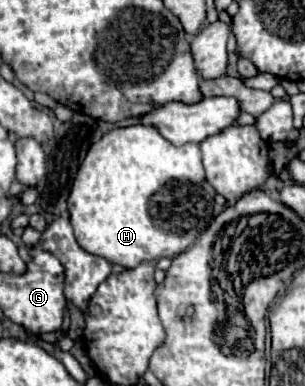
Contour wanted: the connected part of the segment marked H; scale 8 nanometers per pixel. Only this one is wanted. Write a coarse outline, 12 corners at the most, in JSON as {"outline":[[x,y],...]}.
{"outline":[[153,126],[89,148],[67,208],[85,252],[173,258],[213,218],[199,144]]}

